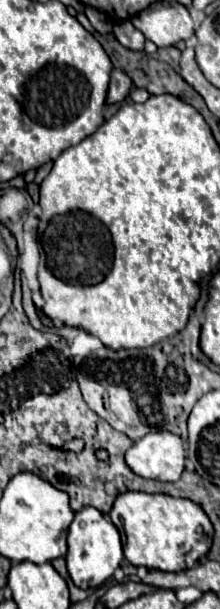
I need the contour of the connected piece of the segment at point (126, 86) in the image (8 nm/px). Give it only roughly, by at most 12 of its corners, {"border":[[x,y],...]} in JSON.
{"border":[[114,69],[106,103],[122,103],[132,91],[132,79]]}

